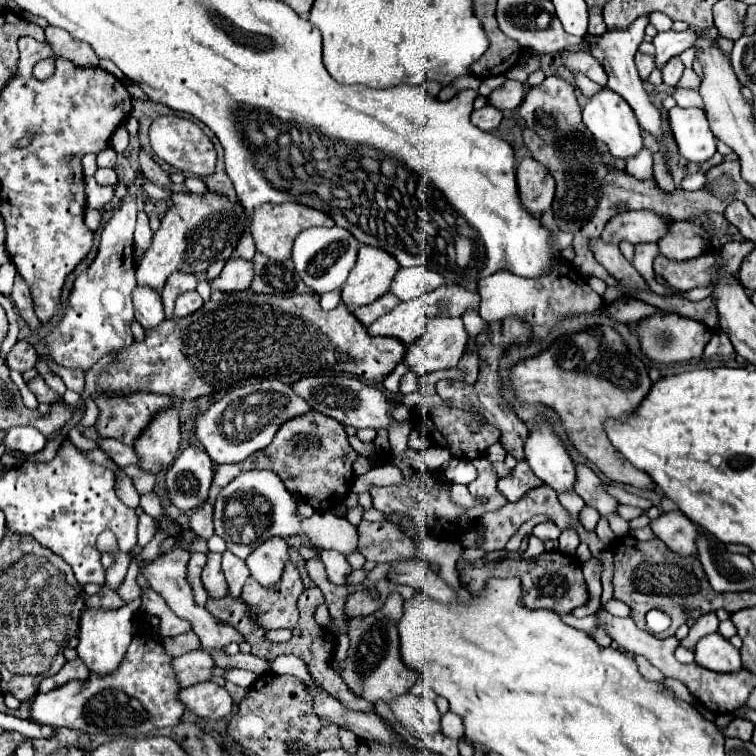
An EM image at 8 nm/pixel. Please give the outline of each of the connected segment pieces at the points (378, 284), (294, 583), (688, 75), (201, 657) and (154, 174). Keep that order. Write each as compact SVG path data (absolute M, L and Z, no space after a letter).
M362 245L356 267L342 285L342 301L350 309L376 301L390 289L390 283L398 269L400 265L390 253Z
M292 561L286 563L276 587L262 587L248 577L242 587L242 599L250 605L254 621L264 629L292 629L298 621L296 601L304 591L300 573Z
M686 69L676 87L682 87L682 89L698 89L700 87L700 77L694 73L694 69Z
M198 649L198 651L190 651L182 657L172 659L172 667L176 669L178 683L182 687L192 687L196 683L210 681L212 669L216 665L214 665L214 659L210 657L210 653L204 653L202 649Z
M140 149L140 153L138 153L138 161L140 161L142 173L144 173L144 177L146 177L146 179L150 179L150 181L152 181L152 183L156 183L156 185L170 187L168 173L166 173L162 167L158 167L158 165L154 163L154 159L152 159L144 149Z

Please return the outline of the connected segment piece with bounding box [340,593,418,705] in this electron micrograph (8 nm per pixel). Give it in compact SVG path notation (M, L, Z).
M392 593L380 611L366 617L348 619L350 651L348 659L340 669L340 677L354 695L366 699L372 705L376 705L378 701L392 703L396 697L408 693L418 679L414 671L400 661L398 629L396 629L396 621L400 615L402 615L402 597L398 593Z

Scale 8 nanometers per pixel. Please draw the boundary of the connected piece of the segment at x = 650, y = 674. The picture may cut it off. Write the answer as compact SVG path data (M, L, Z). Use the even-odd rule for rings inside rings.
M634 657L634 661L636 661L636 665L638 665L638 669L640 669L640 673L648 679L648 681L654 681L654 683L664 683L664 675L654 667L654 665L650 665L644 657Z

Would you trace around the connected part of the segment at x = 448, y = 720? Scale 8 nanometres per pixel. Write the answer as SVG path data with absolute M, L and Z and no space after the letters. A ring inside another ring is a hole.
M448 711L446 715L442 715L442 735L452 737L452 739L460 739L464 735L464 725L456 717L456 713Z

